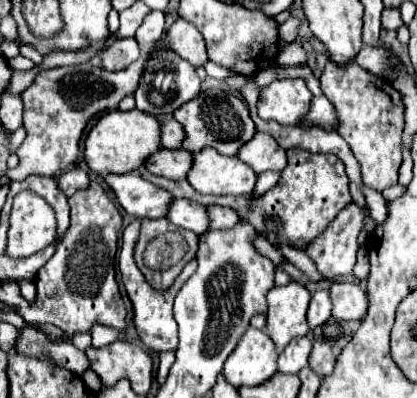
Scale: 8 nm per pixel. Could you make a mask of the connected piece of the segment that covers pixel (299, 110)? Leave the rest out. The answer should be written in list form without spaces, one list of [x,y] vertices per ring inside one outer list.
[[[275,80],[261,90],[259,116],[263,120],[277,120],[279,124],[297,126],[307,116],[311,98],[313,94],[309,92],[305,80]]]

